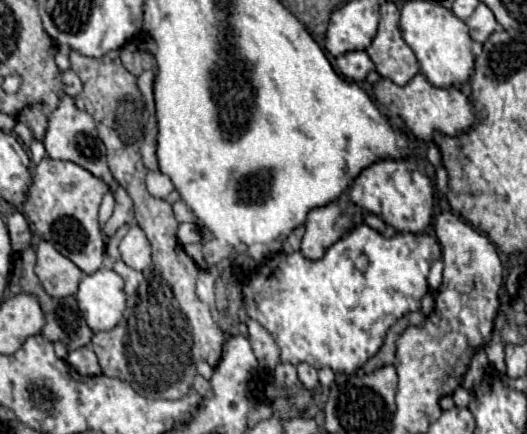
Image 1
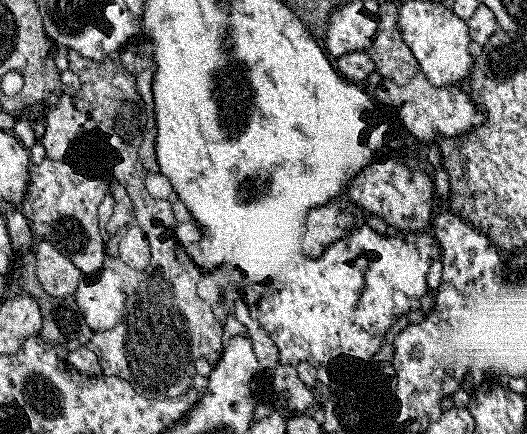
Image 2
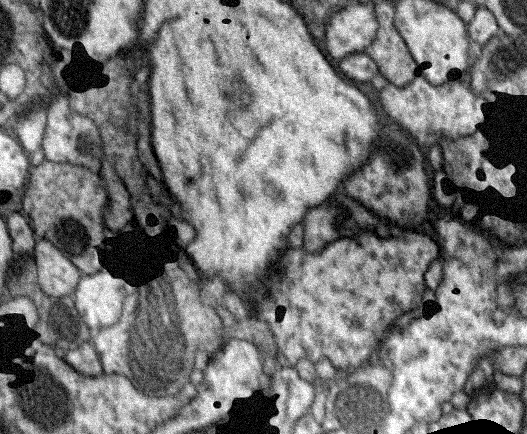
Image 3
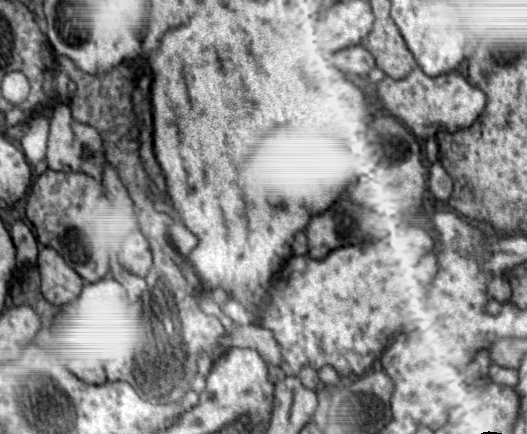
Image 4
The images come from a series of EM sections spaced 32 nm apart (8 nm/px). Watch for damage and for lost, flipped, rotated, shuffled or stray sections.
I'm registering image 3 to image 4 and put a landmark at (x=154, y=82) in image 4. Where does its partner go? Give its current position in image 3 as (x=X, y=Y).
(x=151, y=74)

